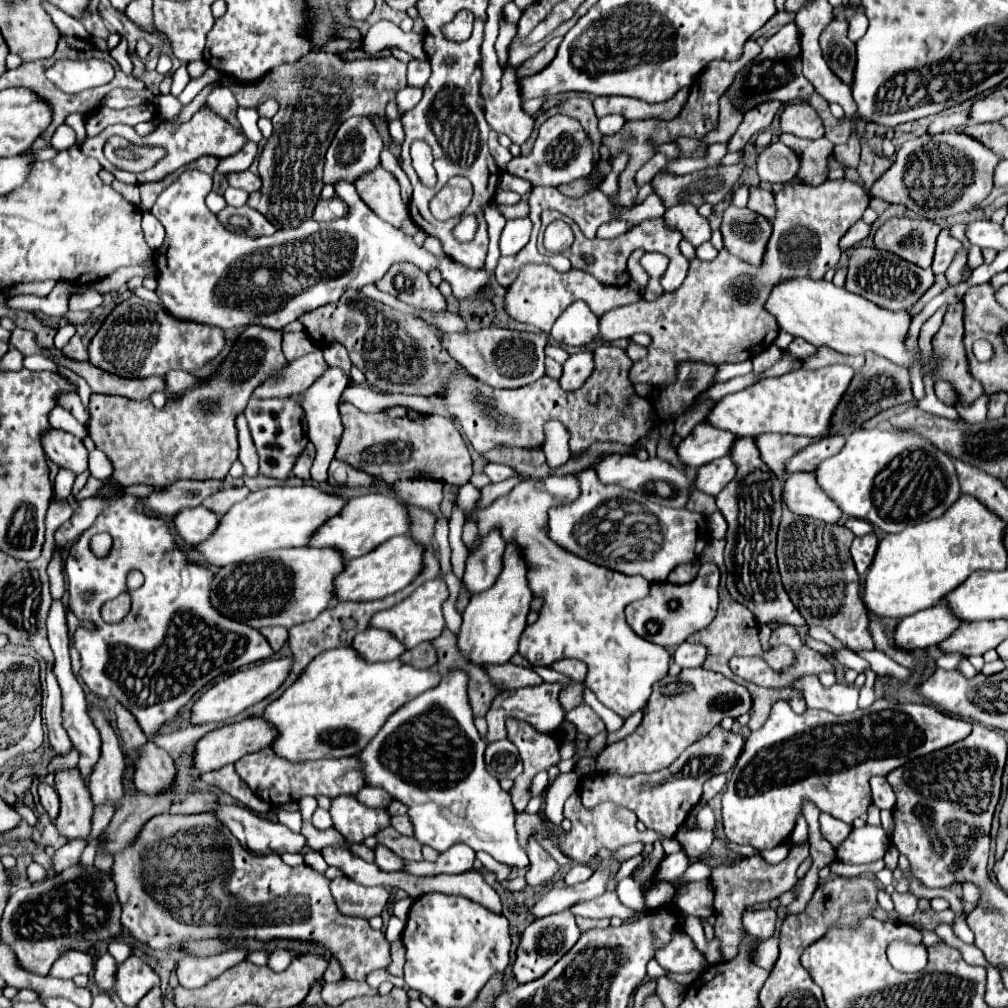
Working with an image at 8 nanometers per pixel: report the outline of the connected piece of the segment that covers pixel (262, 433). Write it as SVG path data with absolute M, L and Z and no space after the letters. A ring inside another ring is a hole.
M251 397L243 415L247 417L251 437L257 447L257 453L259 453L259 465L261 465L259 473L265 477L271 477L271 479L279 479L279 481L289 479L289 475L295 467L295 461L303 453L305 445L309 443L307 419L305 419L303 407L293 397L283 397L283 399L281 397L279 399Z

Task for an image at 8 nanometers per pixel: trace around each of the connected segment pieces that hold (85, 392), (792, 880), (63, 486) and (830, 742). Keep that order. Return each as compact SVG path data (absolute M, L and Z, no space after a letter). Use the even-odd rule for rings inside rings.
M57 364L57 367L58 367L59 373L61 375L66 376L69 380L71 380L76 385L78 385L77 393L78 393L83 405L87 409L89 400L90 400L90 396L92 394L92 391L91 391L89 385L87 384L87 382L82 377L78 376L71 370L67 369L63 366L60 366L58 364Z
M809 843L805 845L793 845L791 853L787 855L787 859L783 859L779 865L769 865L765 859L761 857L743 857L739 863L727 867L715 867L713 869L713 885L715 885L715 937L719 941L719 949L723 955L723 961L731 961L731 957L735 957L735 953L739 953L739 945L745 937L745 931L741 929L741 913L761 901L773 901L779 895L783 895L785 891L793 889L793 885L797 883L797 867L801 865L801 861L809 855Z
M59 469L55 477L55 501L65 501L71 495L75 473L69 469Z
M877 699L871 707L857 709L851 715L833 715L821 709L807 709L803 715L791 711L785 701L777 701L763 729L751 733L743 753L731 771L723 793L723 831L725 837L735 843L745 843L755 849L771 849L783 843L795 827L795 817L801 811L801 801L811 799L821 811L853 823L867 813L871 805L869 779L873 775L887 775L889 771L905 765L907 761L927 755L961 741L971 733L971 723L939 713L931 705L907 703L891 705L889 699Z

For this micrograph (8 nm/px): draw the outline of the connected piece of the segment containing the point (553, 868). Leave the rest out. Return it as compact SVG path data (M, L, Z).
M529 839L527 855L529 855L529 861L531 861L531 865L529 865L527 873L525 873L525 881L527 881L529 887L545 885L559 871L557 861L553 861L533 839Z

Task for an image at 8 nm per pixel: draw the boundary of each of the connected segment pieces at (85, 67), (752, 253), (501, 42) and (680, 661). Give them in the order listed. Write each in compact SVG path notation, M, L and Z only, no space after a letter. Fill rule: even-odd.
M89 59L89 61L55 61L45 77L59 89L71 93L71 91L83 91L87 87L105 85L113 79L113 65L101 59Z
M729 205L723 211L721 233L725 249L749 265L761 265L771 231L773 223L747 207Z
M502 13L499 27L499 37L497 37L495 49L497 57L499 57L499 65L501 65L501 69L505 69L505 67L509 65L509 63L507 63L509 57L508 46L516 35L517 26L505 23L505 21L503 21Z
M683 641L675 653L673 653L673 659L679 667L701 667L703 659L707 655L707 649L703 645L693 645L693 643L687 643Z

